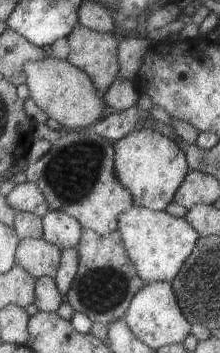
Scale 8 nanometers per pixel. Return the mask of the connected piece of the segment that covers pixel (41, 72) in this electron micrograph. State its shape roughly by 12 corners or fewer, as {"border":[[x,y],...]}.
{"border":[[66,59],[23,64],[29,99],[66,130],[103,119],[90,77]]}

